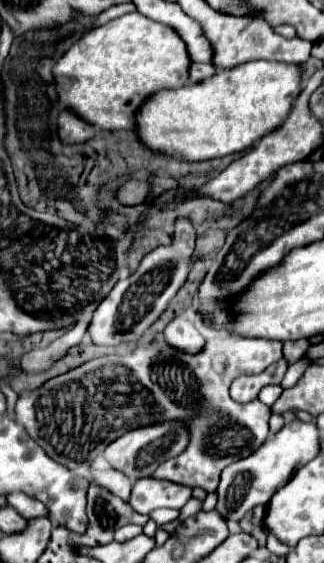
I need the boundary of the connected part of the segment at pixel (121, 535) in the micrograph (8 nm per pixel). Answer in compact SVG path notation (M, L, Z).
M125 525L125 527L115 531L115 541L127 541L127 539L139 535L139 533L143 533L141 525Z

